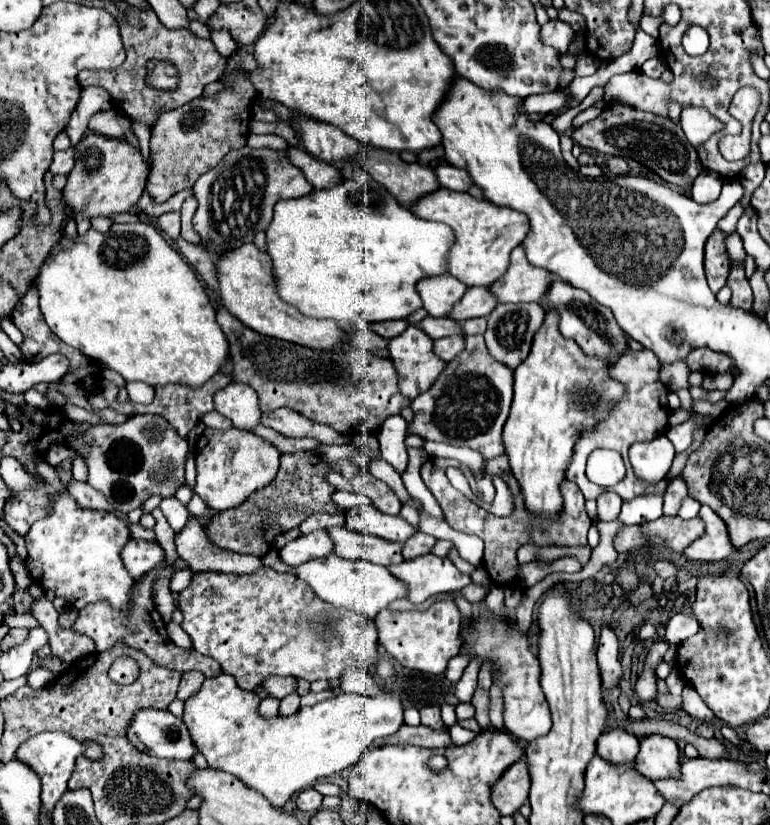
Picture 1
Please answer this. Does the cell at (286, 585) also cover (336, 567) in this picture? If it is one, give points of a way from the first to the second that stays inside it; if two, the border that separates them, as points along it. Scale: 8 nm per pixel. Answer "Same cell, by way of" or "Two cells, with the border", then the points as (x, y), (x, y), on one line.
Two cells, with the border (262, 567), (272, 568), (277, 572), (296, 576), (298, 579), (306, 582), (321, 600), (331, 604)

